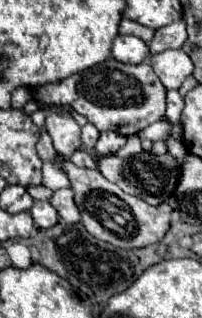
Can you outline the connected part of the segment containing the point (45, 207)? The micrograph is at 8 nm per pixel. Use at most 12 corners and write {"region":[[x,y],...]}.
{"region":[[35,201],[31,215],[37,227],[53,227],[59,215],[49,201]]}

